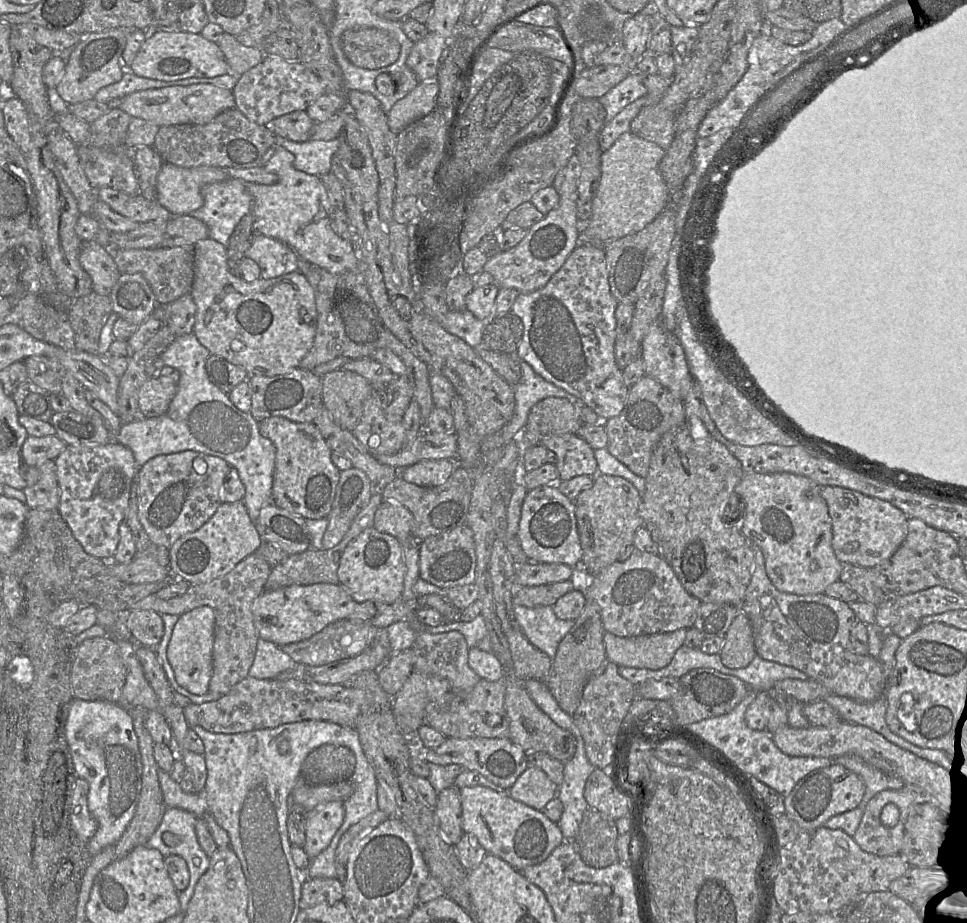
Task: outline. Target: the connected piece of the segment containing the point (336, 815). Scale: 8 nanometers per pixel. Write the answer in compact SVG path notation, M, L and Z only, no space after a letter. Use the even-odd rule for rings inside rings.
M331 801L305 813L306 842L303 849L311 860L330 845L344 818L342 801Z

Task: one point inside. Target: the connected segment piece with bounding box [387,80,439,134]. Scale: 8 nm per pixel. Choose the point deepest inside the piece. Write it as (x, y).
(422, 100)

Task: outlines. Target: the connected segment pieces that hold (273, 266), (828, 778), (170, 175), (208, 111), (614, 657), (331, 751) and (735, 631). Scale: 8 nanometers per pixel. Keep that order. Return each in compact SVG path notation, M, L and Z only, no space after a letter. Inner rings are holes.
M256 234L245 258L253 260L260 268L260 279L272 279L298 271L298 255L286 244Z
M840 764L819 768L799 780L789 795L784 797L785 814L801 831L817 829L831 817L857 808L865 789L863 780Z
M164 162L157 176L157 202L171 216L191 215L203 205L201 188L228 178L222 168L183 168Z
M212 84L173 85L131 93L109 103L133 118L141 118L159 127L182 124L206 124L224 110L235 108L232 90Z
M681 628L672 632L631 637L620 637L605 631L603 643L607 659L618 666L659 670L667 666L673 659L675 652L684 645L686 631L687 628Z
M326 744L306 757L299 778L313 786L335 784L349 780L355 766L356 758L349 748Z
M739 612L732 621L719 654L722 663L731 669L745 668L754 659L757 653L752 626L744 613Z

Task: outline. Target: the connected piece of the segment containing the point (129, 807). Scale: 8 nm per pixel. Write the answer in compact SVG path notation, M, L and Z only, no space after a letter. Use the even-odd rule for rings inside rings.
M74 699L66 722L66 740L78 778L89 784L88 808L98 828L88 841L88 850L95 856L119 841L137 807L143 771L138 738L129 711L117 703Z

